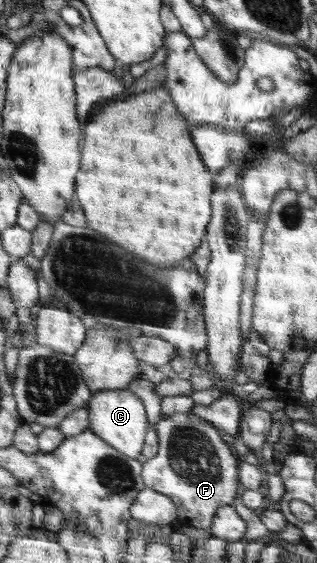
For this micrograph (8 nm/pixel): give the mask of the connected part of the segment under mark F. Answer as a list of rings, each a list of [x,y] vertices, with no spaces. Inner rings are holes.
[[[176,413],[172,416],[164,416],[156,424],[156,433],[158,433],[159,449],[156,456],[144,462],[142,470],[144,484],[174,502],[178,514],[176,519],[180,524],[208,530],[218,510],[230,505],[238,494],[238,468],[232,450],[220,440],[216,428],[210,422],[194,414]]]

